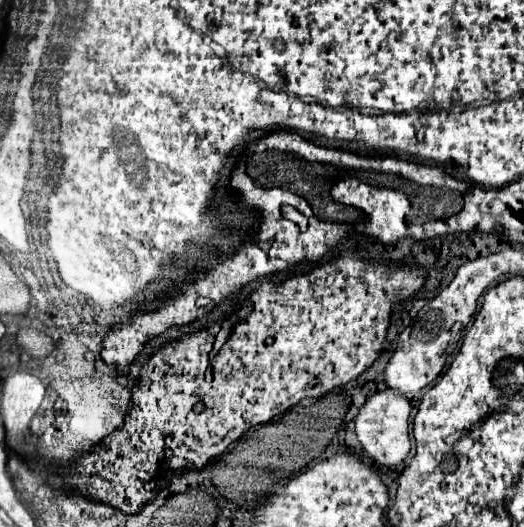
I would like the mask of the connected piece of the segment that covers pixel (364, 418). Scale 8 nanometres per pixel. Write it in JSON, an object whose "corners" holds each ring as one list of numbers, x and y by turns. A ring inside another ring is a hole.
{"corners":[[386,388,372,394,356,416,356,434,362,442,364,450,370,458,374,458,382,466,400,464,410,452,410,434,408,434,408,416,410,416,410,402,402,392,396,388]]}

